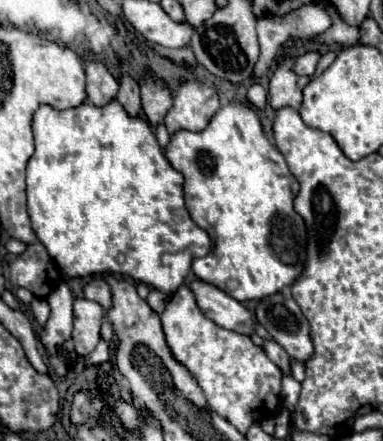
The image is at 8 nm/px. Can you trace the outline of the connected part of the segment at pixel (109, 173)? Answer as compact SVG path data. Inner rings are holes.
M116 100L104 108L84 102L80 108L54 110L44 104L34 114L32 130L36 152L26 166L28 214L38 240L64 270L64 276L86 278L112 272L174 294L190 274L192 260L206 256L212 242L192 222L184 206L184 178L166 160L148 122L130 118ZM120 254L124 256L122 262L118 258Z

